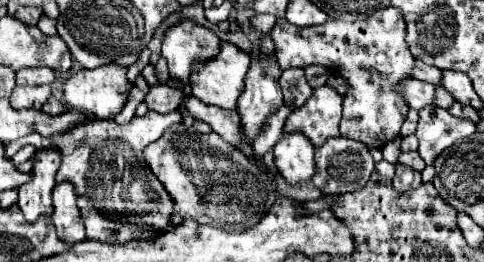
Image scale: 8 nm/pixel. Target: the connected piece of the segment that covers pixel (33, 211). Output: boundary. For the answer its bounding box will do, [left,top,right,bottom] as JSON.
[17,148,61,222]

